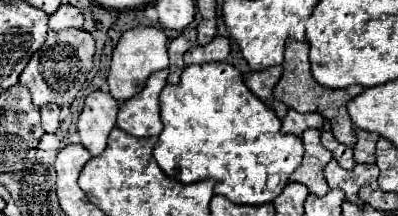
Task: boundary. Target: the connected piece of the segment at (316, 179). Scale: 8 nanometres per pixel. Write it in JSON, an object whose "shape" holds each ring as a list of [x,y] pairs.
{"shape":[[[315,128],[303,132],[303,144],[305,144],[303,164],[291,174],[291,182],[301,182],[309,188],[311,194],[325,196],[329,192],[329,184],[323,178],[323,168],[333,156],[321,144],[321,134]]]}

